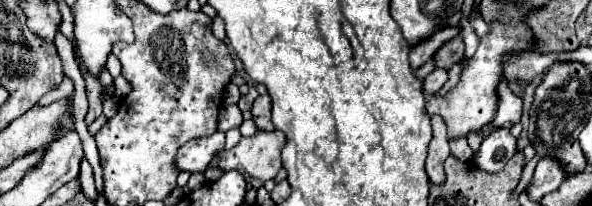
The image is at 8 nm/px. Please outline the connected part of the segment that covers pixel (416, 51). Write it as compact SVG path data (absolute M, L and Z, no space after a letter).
M456 23L452 27L446 27L444 31L438 31L430 41L422 41L418 47L412 47L410 51L410 65L416 71L420 65L424 65L424 61L428 61L446 41L450 41L452 37L456 37L462 29L462 23Z

